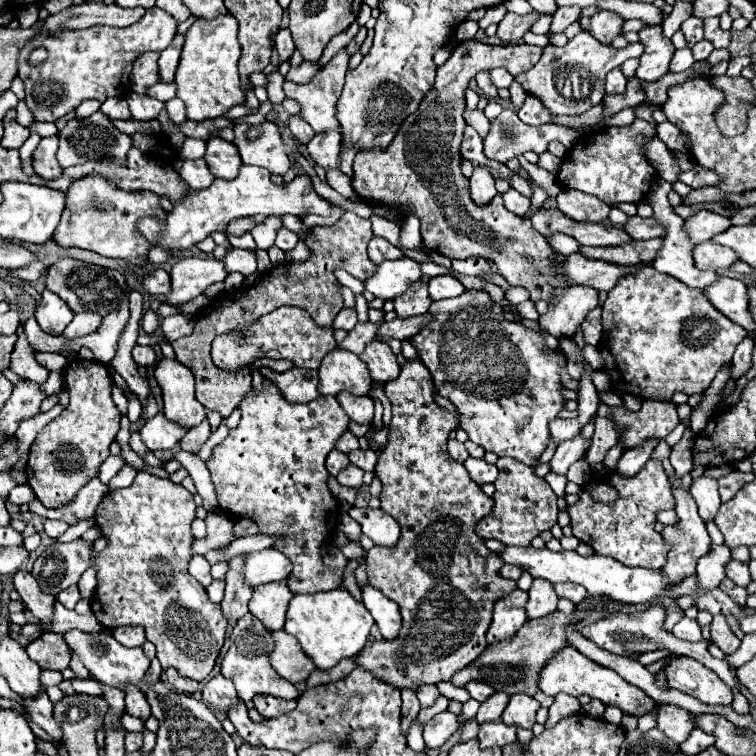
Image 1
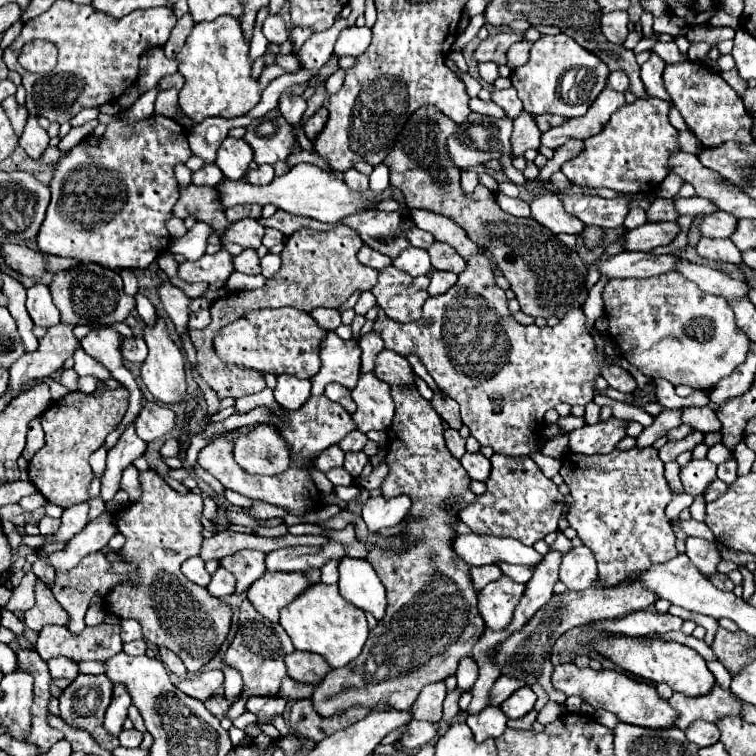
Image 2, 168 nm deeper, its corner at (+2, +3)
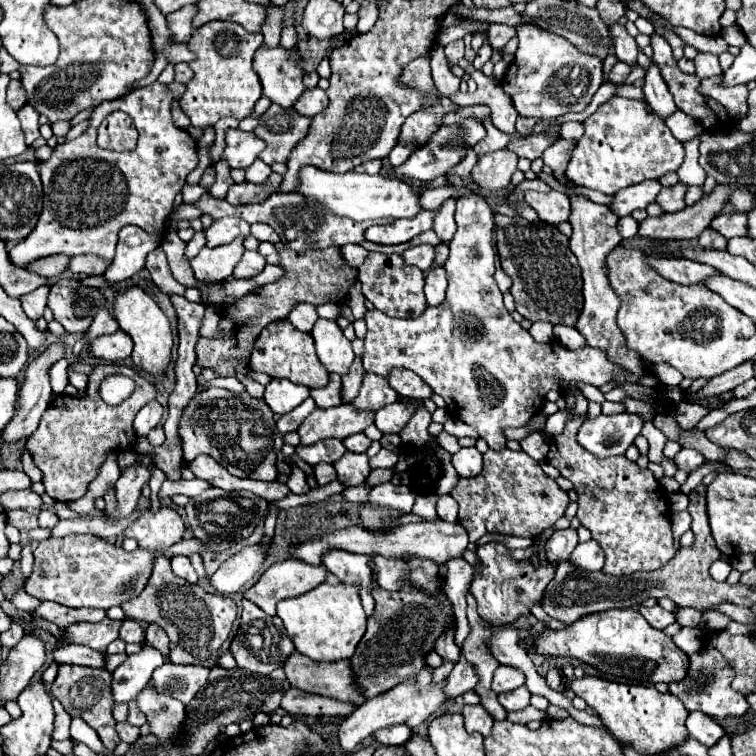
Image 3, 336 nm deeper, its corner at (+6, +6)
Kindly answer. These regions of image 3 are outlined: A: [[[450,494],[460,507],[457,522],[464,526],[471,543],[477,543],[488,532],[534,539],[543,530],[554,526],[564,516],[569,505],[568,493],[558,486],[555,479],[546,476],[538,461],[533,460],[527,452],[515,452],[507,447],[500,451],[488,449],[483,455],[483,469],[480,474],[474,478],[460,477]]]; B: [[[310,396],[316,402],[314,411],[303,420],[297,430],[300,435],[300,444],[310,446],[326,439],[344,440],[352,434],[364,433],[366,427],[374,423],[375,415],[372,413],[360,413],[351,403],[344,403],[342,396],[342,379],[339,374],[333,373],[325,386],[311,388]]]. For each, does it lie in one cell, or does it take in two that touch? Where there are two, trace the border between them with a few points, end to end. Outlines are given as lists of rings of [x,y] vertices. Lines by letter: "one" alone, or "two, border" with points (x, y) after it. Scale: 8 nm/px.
A: one
B: two, border (345, 403), (329, 407), (317, 407)

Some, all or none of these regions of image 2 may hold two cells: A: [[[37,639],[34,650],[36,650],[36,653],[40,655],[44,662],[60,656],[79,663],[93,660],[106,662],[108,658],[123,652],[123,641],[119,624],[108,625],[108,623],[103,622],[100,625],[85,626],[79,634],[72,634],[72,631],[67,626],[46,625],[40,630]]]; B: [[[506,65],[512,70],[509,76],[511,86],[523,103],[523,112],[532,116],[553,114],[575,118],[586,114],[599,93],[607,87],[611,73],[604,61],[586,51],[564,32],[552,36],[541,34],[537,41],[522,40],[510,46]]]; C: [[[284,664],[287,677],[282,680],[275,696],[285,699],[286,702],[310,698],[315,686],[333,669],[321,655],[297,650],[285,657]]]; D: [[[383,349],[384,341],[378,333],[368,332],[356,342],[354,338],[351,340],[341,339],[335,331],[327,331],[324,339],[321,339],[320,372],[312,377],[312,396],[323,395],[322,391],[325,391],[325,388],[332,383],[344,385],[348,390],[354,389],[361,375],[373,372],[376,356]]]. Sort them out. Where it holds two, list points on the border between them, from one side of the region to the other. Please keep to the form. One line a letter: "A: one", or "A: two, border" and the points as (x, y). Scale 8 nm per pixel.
A: one
B: two, border (532, 42), (525, 63), (512, 70)
C: two, border (287, 676), (299, 682), (315, 685)
D: two, border (358, 341), (360, 350), (359, 372), (361, 374)

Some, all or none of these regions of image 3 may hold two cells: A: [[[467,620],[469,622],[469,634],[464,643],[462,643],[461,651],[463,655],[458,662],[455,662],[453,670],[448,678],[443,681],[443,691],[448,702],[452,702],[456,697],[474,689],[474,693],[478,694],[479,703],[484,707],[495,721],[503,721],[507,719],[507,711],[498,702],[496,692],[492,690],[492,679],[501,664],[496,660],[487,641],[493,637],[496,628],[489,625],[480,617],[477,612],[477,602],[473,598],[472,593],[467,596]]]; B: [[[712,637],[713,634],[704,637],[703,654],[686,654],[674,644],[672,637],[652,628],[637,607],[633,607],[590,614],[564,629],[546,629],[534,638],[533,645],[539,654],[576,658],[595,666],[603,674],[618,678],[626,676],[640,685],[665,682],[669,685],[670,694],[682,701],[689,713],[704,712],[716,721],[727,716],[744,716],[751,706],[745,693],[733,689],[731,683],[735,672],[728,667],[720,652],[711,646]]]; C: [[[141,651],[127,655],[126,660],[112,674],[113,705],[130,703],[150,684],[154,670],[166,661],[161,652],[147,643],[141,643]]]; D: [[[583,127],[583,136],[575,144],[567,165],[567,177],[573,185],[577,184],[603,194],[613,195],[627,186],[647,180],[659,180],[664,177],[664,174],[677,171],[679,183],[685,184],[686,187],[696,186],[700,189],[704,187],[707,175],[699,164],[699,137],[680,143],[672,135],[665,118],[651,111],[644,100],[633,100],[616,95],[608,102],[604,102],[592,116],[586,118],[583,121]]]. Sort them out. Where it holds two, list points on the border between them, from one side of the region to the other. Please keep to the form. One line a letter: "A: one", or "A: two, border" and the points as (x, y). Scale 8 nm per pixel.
A: two, border (461, 656), (475, 672), (476, 683), (474, 688)
B: two, border (689, 655), (687, 675), (682, 681), (674, 681), (668, 684)
C: one
D: two, border (683, 143), (683, 160), (677, 171)

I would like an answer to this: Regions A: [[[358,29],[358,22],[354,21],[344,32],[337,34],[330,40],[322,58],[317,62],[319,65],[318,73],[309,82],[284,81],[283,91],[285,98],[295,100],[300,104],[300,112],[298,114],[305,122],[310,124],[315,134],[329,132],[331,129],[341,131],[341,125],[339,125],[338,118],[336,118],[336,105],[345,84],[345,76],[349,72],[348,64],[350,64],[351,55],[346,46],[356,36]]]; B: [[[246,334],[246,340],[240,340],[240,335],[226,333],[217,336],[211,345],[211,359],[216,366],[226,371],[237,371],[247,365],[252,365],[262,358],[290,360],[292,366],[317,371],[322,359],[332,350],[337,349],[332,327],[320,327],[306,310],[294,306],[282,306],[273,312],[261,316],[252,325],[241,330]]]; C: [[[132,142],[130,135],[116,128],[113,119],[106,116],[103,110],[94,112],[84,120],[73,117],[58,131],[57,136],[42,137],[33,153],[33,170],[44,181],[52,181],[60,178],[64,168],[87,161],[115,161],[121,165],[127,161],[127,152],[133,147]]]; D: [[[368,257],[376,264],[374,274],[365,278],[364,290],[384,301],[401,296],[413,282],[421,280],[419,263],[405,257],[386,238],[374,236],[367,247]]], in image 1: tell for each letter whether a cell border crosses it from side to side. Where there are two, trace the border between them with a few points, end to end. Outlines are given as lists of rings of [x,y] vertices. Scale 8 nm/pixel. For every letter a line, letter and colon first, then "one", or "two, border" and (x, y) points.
A: two, border (345, 47), (342, 47), (324, 65), (319, 67)
B: one
C: two, border (58, 135), (58, 145), (54, 155), (57, 162), (63, 168)
D: two, border (404, 257), (386, 259), (376, 265)

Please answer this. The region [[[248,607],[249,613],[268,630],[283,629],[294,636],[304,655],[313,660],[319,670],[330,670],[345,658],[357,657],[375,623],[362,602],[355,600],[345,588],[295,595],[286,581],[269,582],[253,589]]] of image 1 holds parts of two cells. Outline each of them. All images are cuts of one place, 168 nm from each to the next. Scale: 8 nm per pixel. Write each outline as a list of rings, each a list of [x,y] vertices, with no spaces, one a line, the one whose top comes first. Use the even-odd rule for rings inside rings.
[[[286,581],[262,584],[253,589],[248,604],[249,613],[256,616],[268,630],[281,630],[285,626],[286,611],[294,595]]]
[[[345,588],[315,594],[294,595],[286,611],[283,630],[294,636],[305,656],[314,661],[316,669],[330,670],[341,660],[357,657],[365,647],[375,620],[370,612]]]

